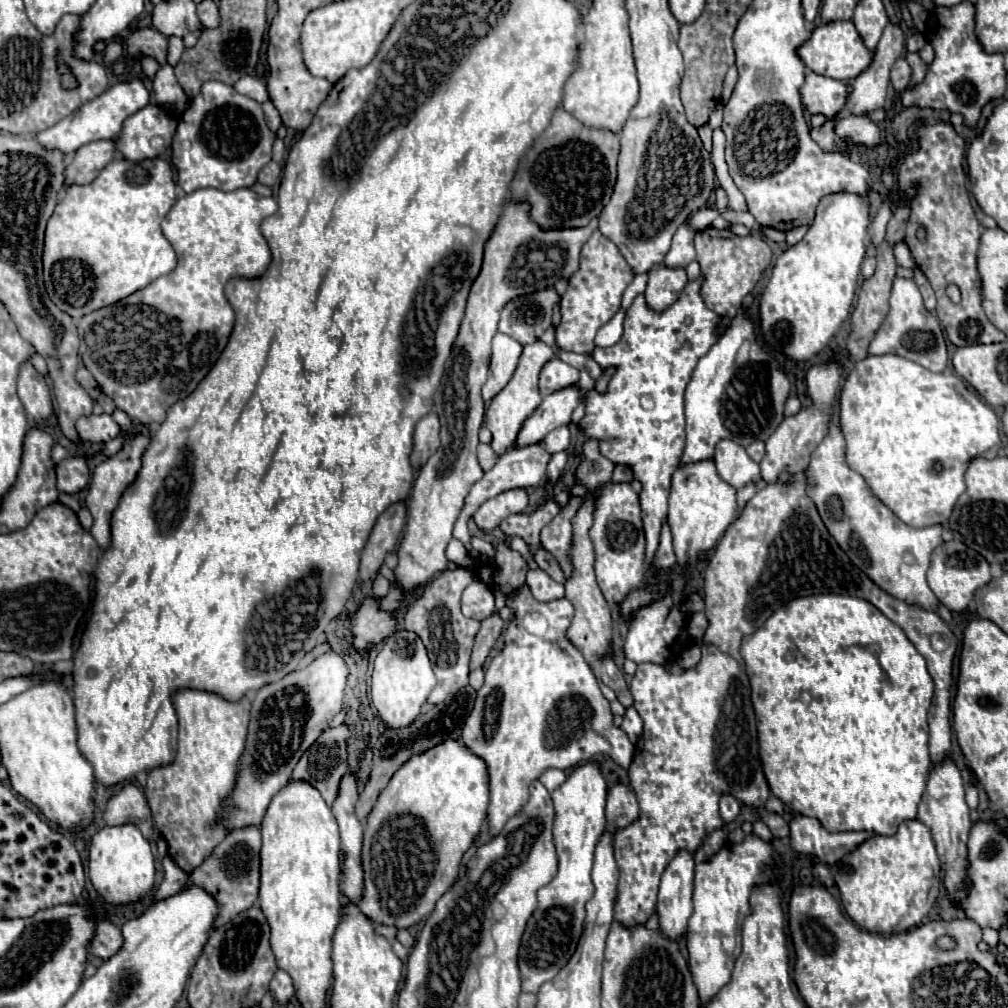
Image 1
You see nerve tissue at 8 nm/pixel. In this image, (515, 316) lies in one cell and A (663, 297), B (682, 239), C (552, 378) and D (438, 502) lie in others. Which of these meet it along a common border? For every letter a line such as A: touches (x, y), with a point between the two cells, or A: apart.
A: apart
B: apart
C: apart
D: touches (516, 298)

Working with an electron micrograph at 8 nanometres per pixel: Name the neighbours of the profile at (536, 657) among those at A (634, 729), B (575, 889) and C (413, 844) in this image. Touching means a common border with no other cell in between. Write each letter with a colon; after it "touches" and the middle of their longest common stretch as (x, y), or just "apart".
A: touches (627, 735)
B: touches (579, 763)
C: touches (486, 772)

